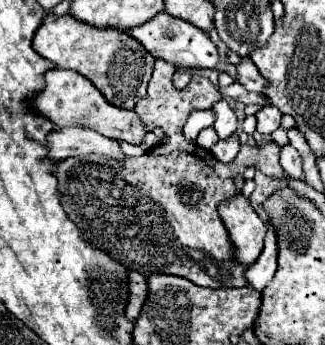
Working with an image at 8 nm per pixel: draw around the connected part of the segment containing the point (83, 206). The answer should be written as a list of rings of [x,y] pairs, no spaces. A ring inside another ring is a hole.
[[[158,59],[148,83],[148,95],[136,105],[136,113],[148,129],[164,129],[164,143],[142,157],[128,157],[124,163],[106,161],[98,155],[62,161],[56,169],[62,205],[68,217],[86,231],[86,239],[112,255],[112,259],[122,257],[120,249],[126,239],[124,267],[132,271],[178,275],[210,289],[246,287],[244,273],[248,267],[236,263],[232,241],[216,209],[224,199],[238,193],[232,177],[244,173],[246,167],[258,167],[272,179],[284,179],[278,163],[280,147],[276,143],[264,147],[242,145],[234,161],[220,163],[182,135],[182,127],[194,109],[208,109],[222,99],[218,87],[206,77],[194,75],[190,85],[178,91],[172,87],[172,75],[172,63]]]

